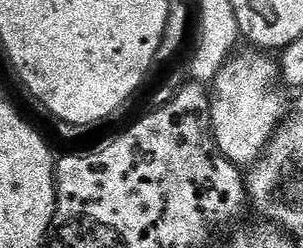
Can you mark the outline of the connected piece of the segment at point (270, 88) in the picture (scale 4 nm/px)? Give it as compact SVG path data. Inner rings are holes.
M262 51L242 52L235 52L218 70L210 93L210 126L214 129L218 149L239 167L253 163L262 156L262 150L284 116L282 97L274 93L274 81L276 85L280 77L275 58L273 61L270 58L273 56Z

